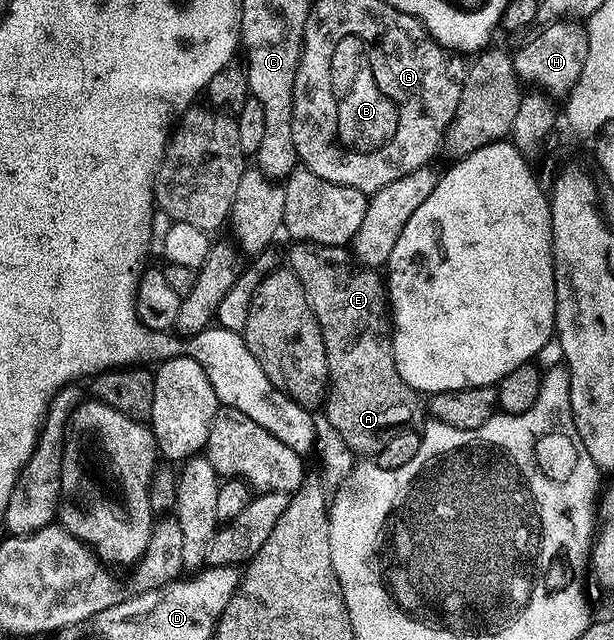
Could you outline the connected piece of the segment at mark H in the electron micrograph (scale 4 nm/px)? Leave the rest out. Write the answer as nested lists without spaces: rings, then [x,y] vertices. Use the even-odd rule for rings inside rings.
[[[559,20],[541,30],[543,32],[536,33],[518,53],[513,53],[514,74],[523,85],[535,84],[538,87],[535,89],[551,98],[565,98],[584,70],[588,58],[588,34],[581,23],[570,20]]]

